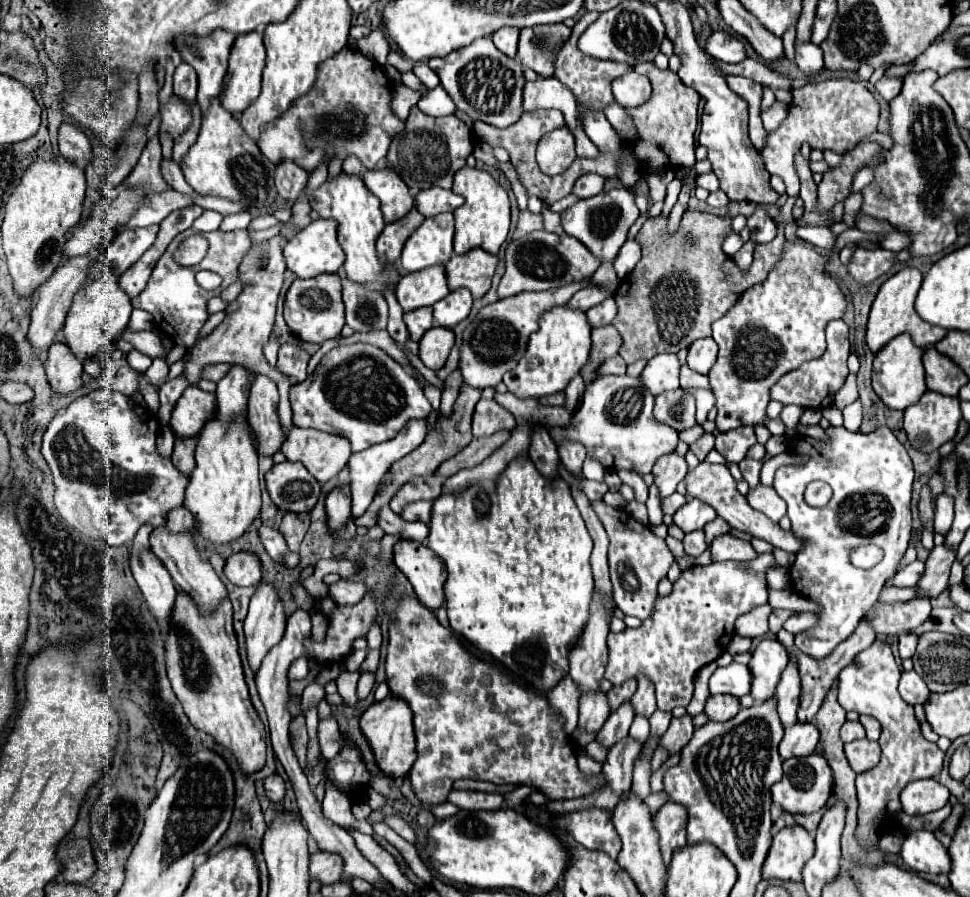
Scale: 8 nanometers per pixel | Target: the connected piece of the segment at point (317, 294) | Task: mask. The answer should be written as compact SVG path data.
M320 274L312 280L294 280L284 300L284 320L292 334L302 342L322 344L330 338L340 336L344 322L344 302L338 274Z

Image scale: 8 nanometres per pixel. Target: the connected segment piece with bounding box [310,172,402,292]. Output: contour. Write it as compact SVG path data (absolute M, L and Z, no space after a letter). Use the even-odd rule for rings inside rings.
M340 172L336 178L326 180L322 186L318 186L310 196L310 206L320 214L320 218L332 218L338 222L338 242L346 252L344 272L350 280L360 282L372 290L384 292L384 282L396 286L400 280L400 270L392 266L382 266L376 254L376 238L380 236L382 228L386 226L382 212L380 212L380 200L372 196L372 192L366 188L364 180L360 176L350 176L346 172Z

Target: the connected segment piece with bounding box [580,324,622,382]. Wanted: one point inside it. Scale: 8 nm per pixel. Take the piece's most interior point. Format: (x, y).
(605, 340)

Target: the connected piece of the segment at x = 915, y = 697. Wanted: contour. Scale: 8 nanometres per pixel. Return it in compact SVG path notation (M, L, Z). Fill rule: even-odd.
M912 670L912 672L902 672L902 678L900 678L900 696L906 704L914 706L914 704L924 704L930 696L930 690L926 686L926 682Z

